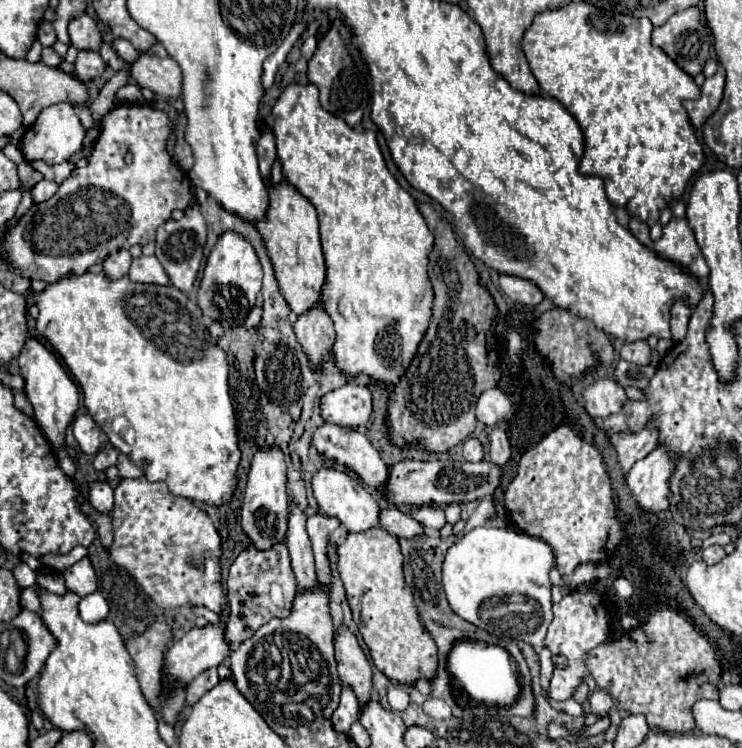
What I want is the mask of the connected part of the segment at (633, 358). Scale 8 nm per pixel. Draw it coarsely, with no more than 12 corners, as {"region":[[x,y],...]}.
{"region":[[647,341],[625,343],[619,355],[629,363],[648,365]]}

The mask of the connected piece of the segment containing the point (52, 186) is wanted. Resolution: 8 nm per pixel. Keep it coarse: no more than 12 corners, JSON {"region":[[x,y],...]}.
{"region":[[47,181],[31,189],[33,203],[51,199],[57,193],[57,183]]}

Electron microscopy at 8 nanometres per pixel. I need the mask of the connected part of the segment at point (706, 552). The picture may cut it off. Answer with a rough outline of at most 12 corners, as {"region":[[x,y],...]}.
{"region":[[721,545],[703,549],[707,565],[719,563],[725,557]]}

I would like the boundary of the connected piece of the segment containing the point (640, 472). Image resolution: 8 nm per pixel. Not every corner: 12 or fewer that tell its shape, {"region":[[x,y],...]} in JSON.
{"region":[[659,443],[627,473],[641,509],[669,507],[671,451]]}

